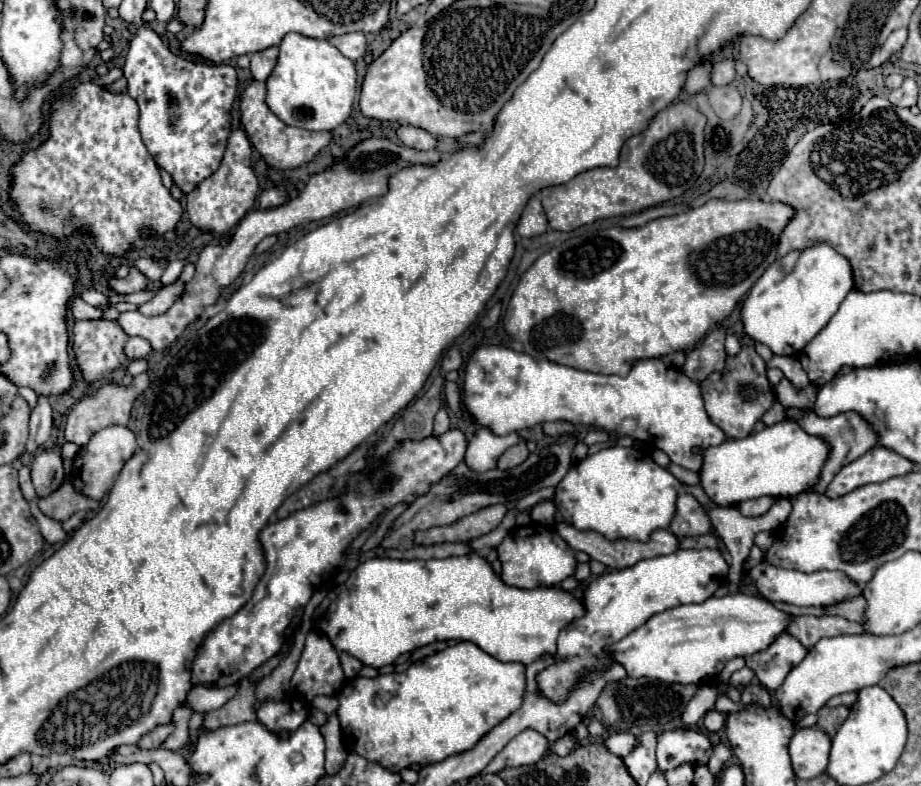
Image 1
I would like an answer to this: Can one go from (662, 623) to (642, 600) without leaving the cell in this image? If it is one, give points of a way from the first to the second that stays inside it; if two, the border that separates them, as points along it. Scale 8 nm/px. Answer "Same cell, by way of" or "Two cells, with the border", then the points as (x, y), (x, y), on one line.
Two cells, with the border (611, 647), (631, 632), (637, 631), (637, 628), (643, 626), (651, 616), (683, 604), (701, 603), (711, 598)

